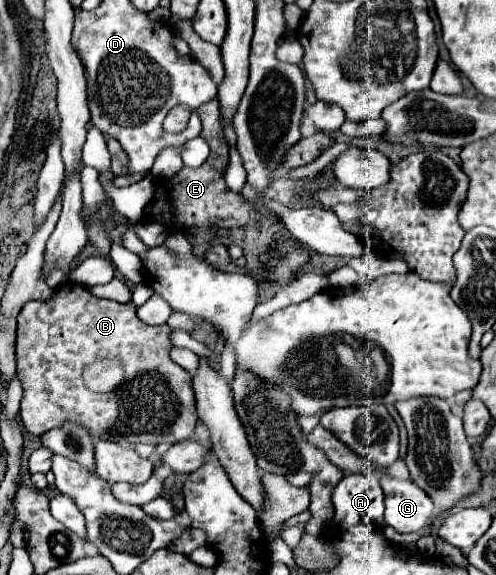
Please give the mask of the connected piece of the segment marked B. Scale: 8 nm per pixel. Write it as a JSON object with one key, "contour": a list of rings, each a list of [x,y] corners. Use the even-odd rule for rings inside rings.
{"contour":[[[66,281],[62,283],[54,295],[54,299],[48,299],[48,301],[30,301],[22,307],[20,315],[18,315],[18,341],[16,341],[16,361],[18,361],[18,379],[22,383],[22,389],[24,389],[24,397],[22,397],[22,403],[20,403],[20,421],[24,425],[24,429],[32,435],[42,435],[46,431],[50,431],[52,427],[62,427],[66,421],[68,423],[78,423],[82,427],[88,429],[88,433],[94,437],[94,439],[106,439],[106,441],[120,441],[120,439],[126,439],[128,443],[176,443],[176,441],[182,441],[182,439],[188,439],[192,433],[194,433],[194,425],[192,425],[192,377],[188,371],[184,371],[180,365],[176,365],[172,359],[170,359],[170,349],[172,349],[172,341],[170,341],[170,333],[172,329],[168,325],[158,325],[158,327],[150,327],[146,325],[144,321],[138,319],[136,315],[136,305],[134,303],[126,303],[126,307],[118,307],[116,301],[110,301],[110,299],[100,299],[100,297],[94,297],[90,293],[88,287],[84,285],[78,285],[74,281]],[[104,357],[110,357],[110,359],[118,359],[122,365],[124,365],[124,381],[112,391],[112,393],[94,393],[90,389],[86,389],[84,381],[82,381],[82,373],[84,373],[84,367],[96,359],[104,359]]]}

